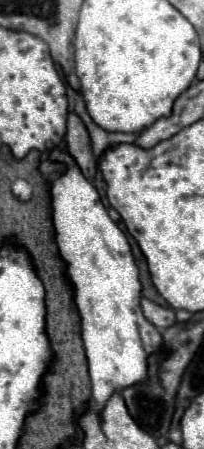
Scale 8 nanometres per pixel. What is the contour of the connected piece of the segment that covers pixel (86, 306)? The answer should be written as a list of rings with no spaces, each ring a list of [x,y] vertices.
[[[66,143],[56,147],[50,159],[68,165],[68,171],[52,181],[52,217],[56,243],[62,259],[68,263],[68,275],[76,289],[92,399],[96,403],[96,413],[100,413],[110,395],[134,383],[146,383],[148,357],[162,349],[162,333],[142,313],[142,285],[128,239],[110,219],[96,187],[78,171],[74,159],[70,159],[66,151]]]

